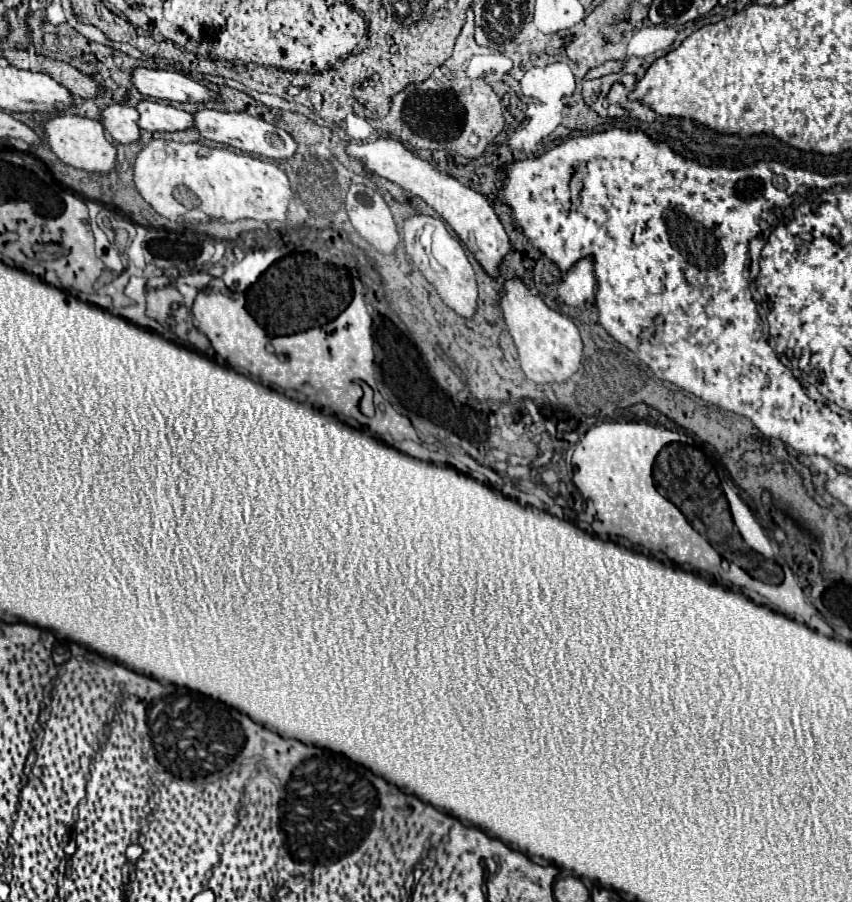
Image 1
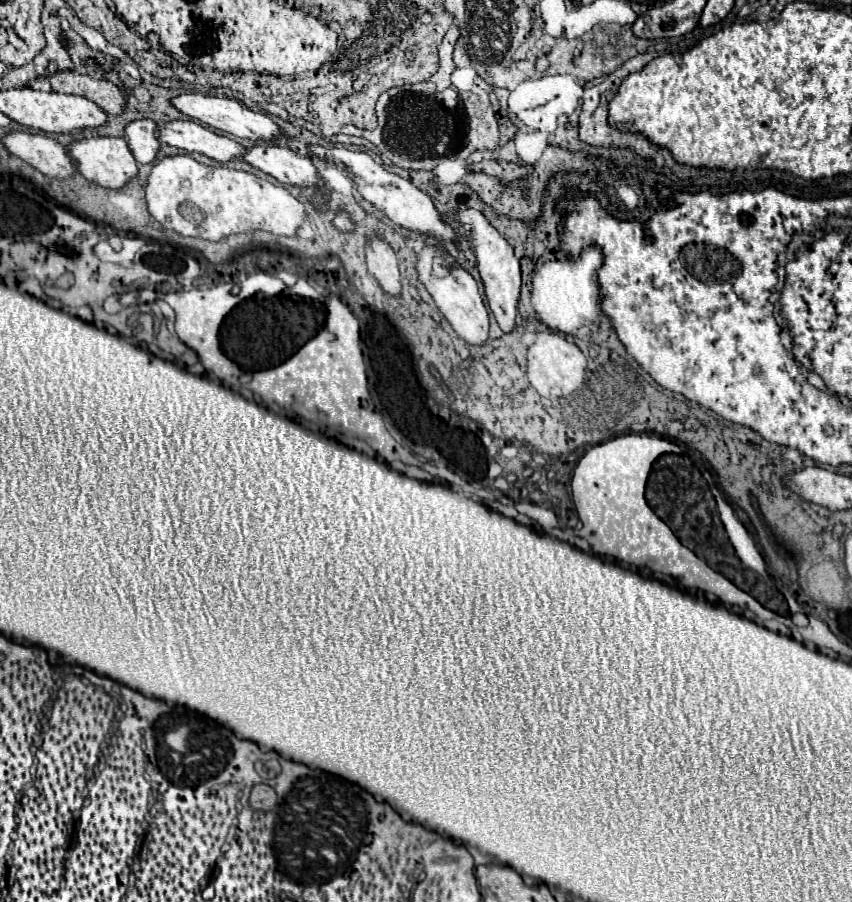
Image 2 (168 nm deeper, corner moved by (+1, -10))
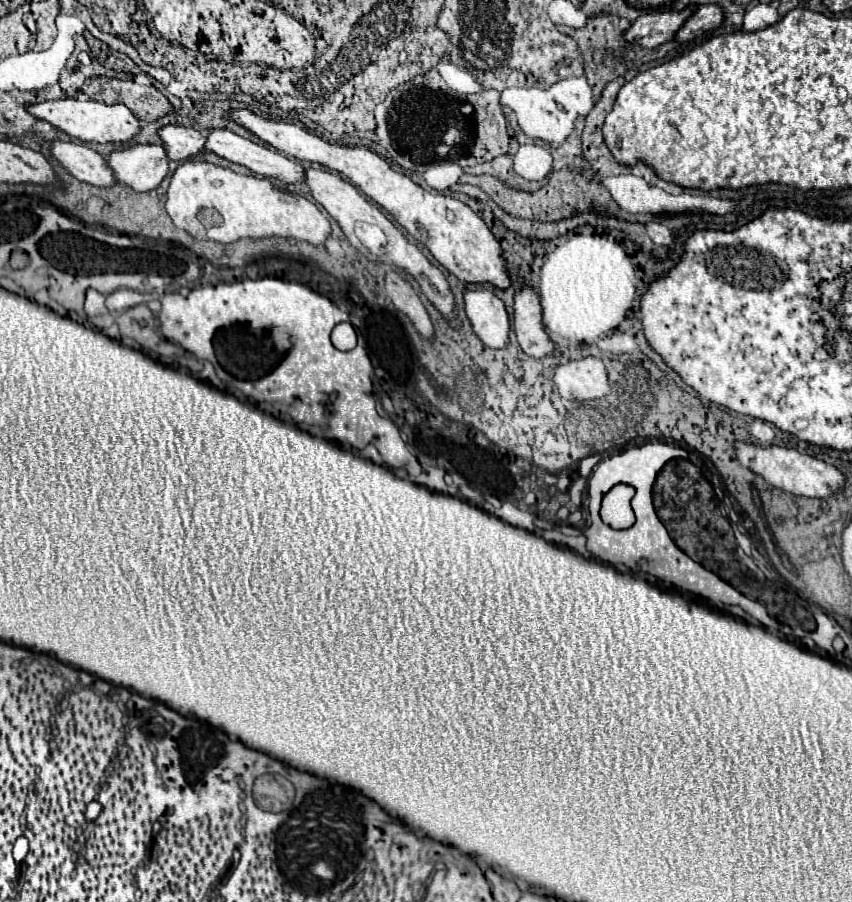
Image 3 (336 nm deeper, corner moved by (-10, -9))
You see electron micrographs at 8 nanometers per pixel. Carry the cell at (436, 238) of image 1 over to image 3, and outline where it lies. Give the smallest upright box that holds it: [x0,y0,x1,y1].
[465,290,509,348]

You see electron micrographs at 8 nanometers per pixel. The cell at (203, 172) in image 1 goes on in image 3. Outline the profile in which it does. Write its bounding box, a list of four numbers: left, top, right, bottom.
[167,162,331,248]

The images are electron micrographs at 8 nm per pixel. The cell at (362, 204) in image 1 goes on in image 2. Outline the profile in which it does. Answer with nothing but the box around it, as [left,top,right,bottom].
[366,237,400,295]

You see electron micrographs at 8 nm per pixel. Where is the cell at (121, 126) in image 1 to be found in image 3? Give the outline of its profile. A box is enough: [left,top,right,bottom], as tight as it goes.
[159,126,207,160]

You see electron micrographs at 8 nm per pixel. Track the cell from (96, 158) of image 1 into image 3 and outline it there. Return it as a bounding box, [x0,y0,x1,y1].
[107,144,169,192]

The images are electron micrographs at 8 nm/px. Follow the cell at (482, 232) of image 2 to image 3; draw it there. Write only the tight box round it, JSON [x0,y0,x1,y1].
[515,286,557,358]

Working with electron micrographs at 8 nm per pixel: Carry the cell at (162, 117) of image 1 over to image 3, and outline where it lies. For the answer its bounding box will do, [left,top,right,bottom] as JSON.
[205,130,305,184]

